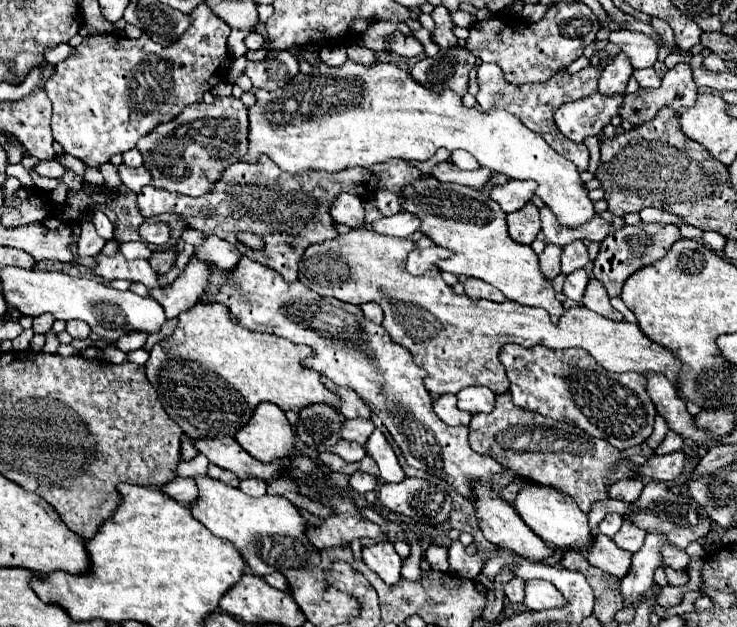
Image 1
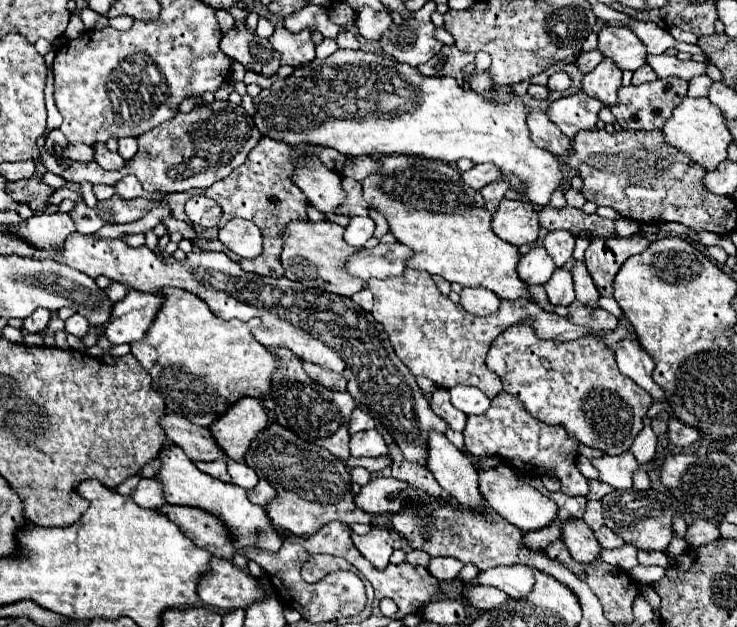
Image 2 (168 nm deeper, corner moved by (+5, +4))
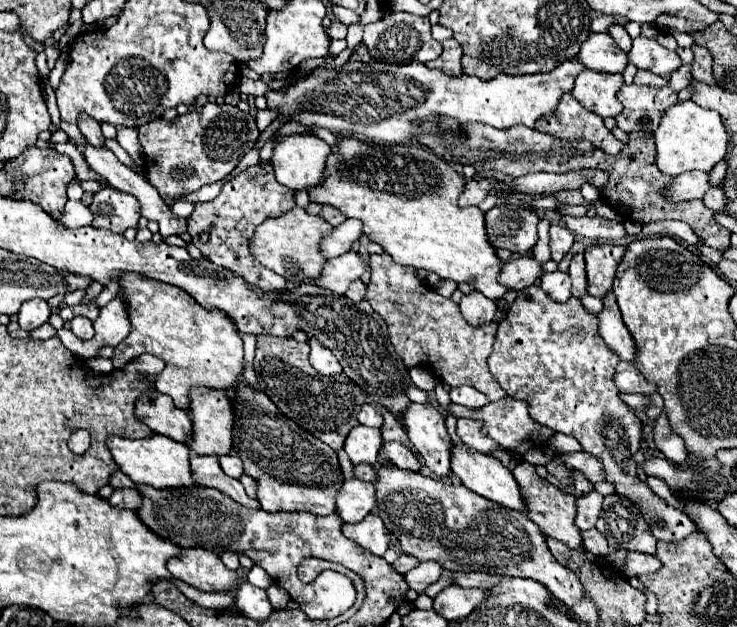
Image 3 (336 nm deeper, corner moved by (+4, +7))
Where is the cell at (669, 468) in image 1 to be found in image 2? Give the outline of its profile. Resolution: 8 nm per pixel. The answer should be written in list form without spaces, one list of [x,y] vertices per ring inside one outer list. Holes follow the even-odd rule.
[[[624,452],[618,456],[602,456],[590,460],[592,466],[598,470],[598,480],[610,484],[616,490],[628,490],[632,486],[632,474],[636,470],[650,470],[652,462],[640,466],[632,452]]]

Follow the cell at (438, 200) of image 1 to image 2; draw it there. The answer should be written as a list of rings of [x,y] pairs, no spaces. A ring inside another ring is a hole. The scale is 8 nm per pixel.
[[[392,154],[380,156],[380,170],[366,176],[362,184],[362,196],[370,210],[378,210],[384,214],[390,234],[404,246],[412,250],[412,256],[406,260],[408,268],[426,270],[428,274],[438,274],[448,282],[456,282],[464,288],[482,286],[492,290],[498,298],[516,300],[516,298],[532,298],[528,294],[528,286],[518,278],[516,264],[520,260],[518,248],[500,240],[490,228],[490,212],[484,210],[484,200],[478,190],[472,190],[464,182],[448,182],[448,164],[440,160],[408,156],[408,154]]]

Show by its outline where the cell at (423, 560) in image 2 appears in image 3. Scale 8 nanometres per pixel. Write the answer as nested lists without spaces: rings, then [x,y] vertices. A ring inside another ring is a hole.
[[[399,555],[399,559],[393,563],[393,567],[395,567],[395,571],[399,571],[399,573],[407,573],[407,571],[411,571],[413,567],[417,567],[419,565],[419,561],[417,559],[413,559],[413,555]]]

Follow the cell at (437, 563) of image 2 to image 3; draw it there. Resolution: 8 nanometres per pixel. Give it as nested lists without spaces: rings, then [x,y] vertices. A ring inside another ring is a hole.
[[[425,561],[425,563],[419,563],[413,571],[405,573],[405,581],[407,585],[417,591],[417,593],[423,593],[427,589],[427,585],[435,583],[439,577],[441,577],[441,571],[443,567],[439,563],[433,563],[433,561]]]

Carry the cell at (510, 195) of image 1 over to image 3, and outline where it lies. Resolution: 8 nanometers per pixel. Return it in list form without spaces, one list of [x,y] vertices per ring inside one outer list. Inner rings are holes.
[[[469,179],[465,185],[465,191],[459,197],[459,205],[467,207],[467,205],[481,205],[483,199],[493,191],[493,183],[489,179]]]

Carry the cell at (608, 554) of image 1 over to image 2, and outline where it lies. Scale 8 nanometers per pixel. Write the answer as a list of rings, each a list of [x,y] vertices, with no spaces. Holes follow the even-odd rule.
[[[568,520],[562,524],[562,540],[578,562],[592,562],[600,556],[600,544],[584,520]]]

